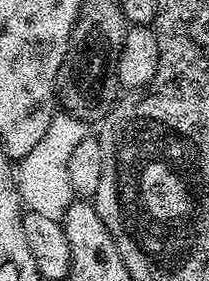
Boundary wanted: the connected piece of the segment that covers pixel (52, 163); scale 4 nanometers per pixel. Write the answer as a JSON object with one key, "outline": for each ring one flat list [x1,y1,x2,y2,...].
{"outline":[[65,112,55,113,48,132,44,132,44,140,40,140,40,144,36,144,36,148,32,148,32,152,21,158,16,166,18,197,27,211,40,212,40,216,59,220,65,216,70,203,76,198,72,192,72,183,68,180,68,160,76,144,80,144,80,140,87,136,87,123]]}

